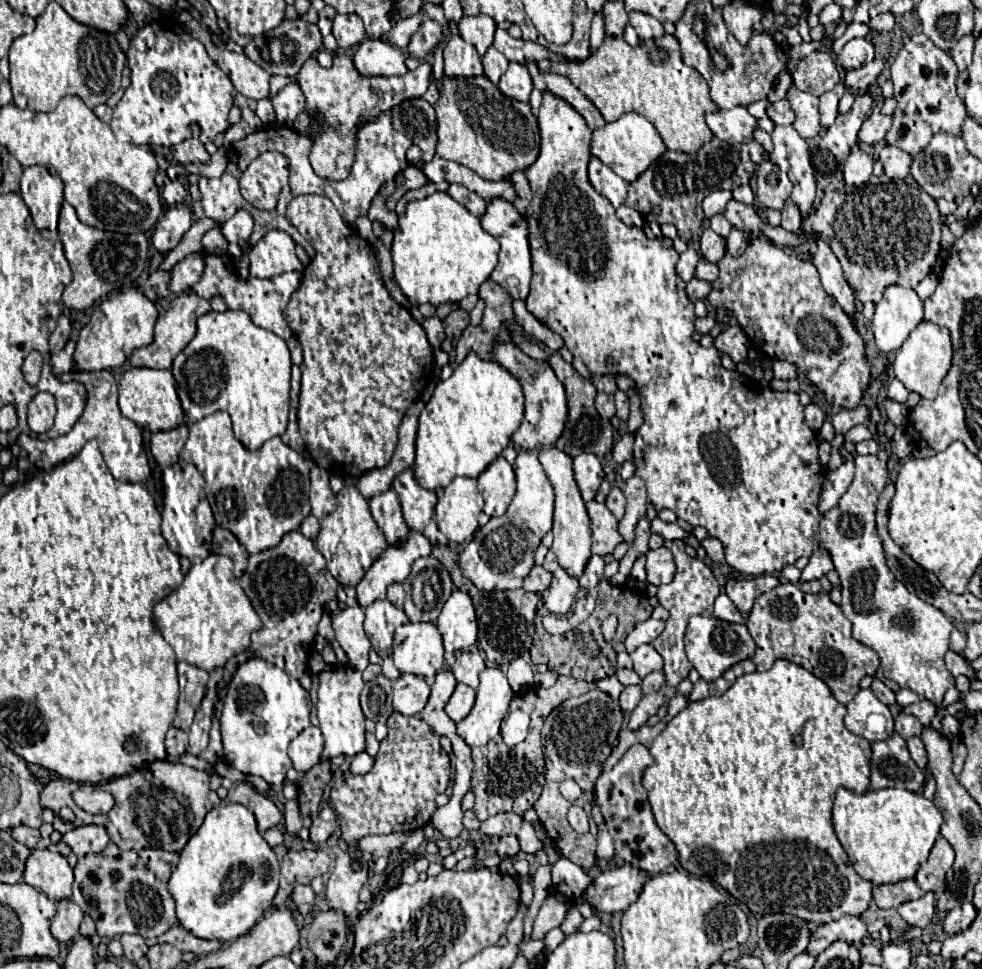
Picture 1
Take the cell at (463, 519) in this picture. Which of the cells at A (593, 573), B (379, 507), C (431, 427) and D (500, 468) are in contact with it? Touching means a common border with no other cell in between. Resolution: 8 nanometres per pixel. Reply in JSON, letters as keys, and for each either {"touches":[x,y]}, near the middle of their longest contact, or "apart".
{"A":"apart","B":"apart","C":{"touches":[459,476]},"D":{"touches":[480,494]}}

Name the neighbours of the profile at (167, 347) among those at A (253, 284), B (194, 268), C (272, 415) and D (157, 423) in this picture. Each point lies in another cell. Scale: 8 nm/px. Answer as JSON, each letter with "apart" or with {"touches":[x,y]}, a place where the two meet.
{"A":{"touches":[199,296]},"B":{"touches":[181,292]},"C":{"touches":[186,344]},"D":{"touches":[151,367]}}

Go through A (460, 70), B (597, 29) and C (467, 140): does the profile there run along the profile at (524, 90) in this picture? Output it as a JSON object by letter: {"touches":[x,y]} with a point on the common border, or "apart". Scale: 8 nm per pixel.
{"A":"apart","B":"apart","C":{"touches":[510,97]}}

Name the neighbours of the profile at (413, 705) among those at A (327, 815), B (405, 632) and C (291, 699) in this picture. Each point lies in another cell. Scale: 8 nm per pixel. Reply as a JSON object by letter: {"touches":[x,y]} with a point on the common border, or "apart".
{"A":"apart","B":{"touches":[413,674]},"C":"apart"}

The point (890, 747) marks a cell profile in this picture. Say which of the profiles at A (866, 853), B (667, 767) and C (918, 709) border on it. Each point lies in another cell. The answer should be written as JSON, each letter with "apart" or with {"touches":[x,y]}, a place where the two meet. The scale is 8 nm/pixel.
{"A":{"touches":[896,787]},"B":{"touches":[869,765]},"C":"apart"}

